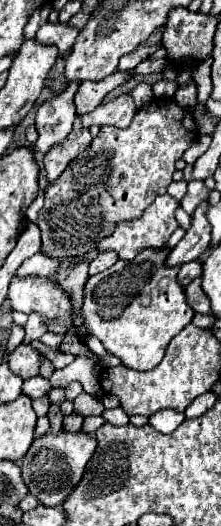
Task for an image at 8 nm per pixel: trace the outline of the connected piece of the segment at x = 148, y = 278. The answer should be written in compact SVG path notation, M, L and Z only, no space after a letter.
M142 249L142 253L138 253L138 257L134 257L134 261L120 259L110 269L106 269L98 275L92 275L88 279L88 283L84 285L84 299L82 299L80 309L70 315L70 319L80 315L84 319L88 333L98 337L102 341L104 349L108 353L116 355L118 359L122 359L122 363L130 369L142 369L142 371L154 369L162 361L170 339L174 335L178 335L182 331L182 327L186 327L194 317L194 309L190 309L190 305L186 305L184 287L178 285L178 269L182 265L168 267L166 265L168 253L170 253L170 249Z

